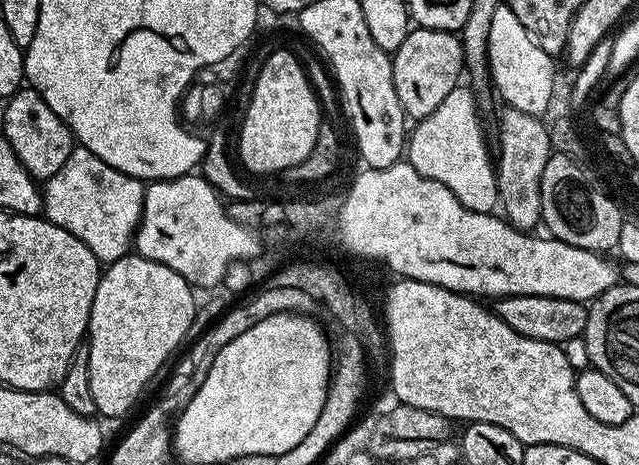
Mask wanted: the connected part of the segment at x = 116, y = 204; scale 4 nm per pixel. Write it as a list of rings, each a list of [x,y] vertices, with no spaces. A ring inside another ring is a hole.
[[[75,145],[72,153],[68,153],[68,161],[64,161],[64,165],[60,165],[60,169],[56,169],[56,173],[50,179],[45,180],[41,188],[41,214],[52,225],[60,225],[60,229],[68,229],[72,237],[80,237],[80,241],[84,241],[84,245],[92,249],[99,264],[109,265],[125,257],[131,250],[134,233],[142,219],[146,189],[147,184],[143,180],[112,169],[112,165],[108,165],[108,161],[100,161],[96,153],[92,153],[84,146]]]

